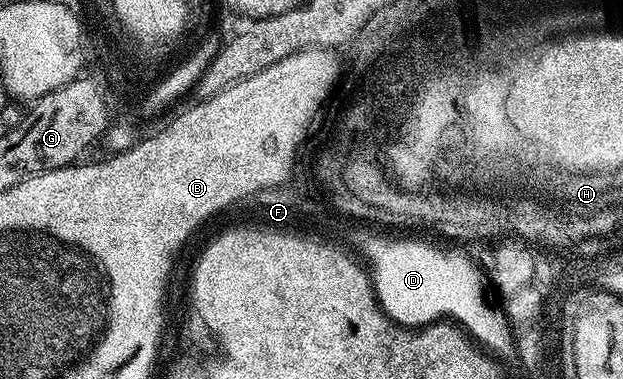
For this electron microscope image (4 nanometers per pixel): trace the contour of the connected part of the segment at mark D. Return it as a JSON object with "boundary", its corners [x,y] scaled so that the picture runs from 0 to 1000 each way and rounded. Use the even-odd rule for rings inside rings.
{"boundary":[[[626,623],[621,639],[604,639],[604,628],[591,639],[591,628],[584,628],[583,678],[592,691],[589,699],[594,704],[594,741],[604,786],[610,794],[610,810],[644,860],[673,865],[701,844],[719,842],[743,863],[772,916],[782,918],[791,937],[823,931],[822,871],[811,823],[803,813],[795,818],[777,789],[777,744],[770,736],[774,712],[756,689],[750,668],[730,670],[726,660],[705,660],[687,639],[660,639],[655,628]]]}

